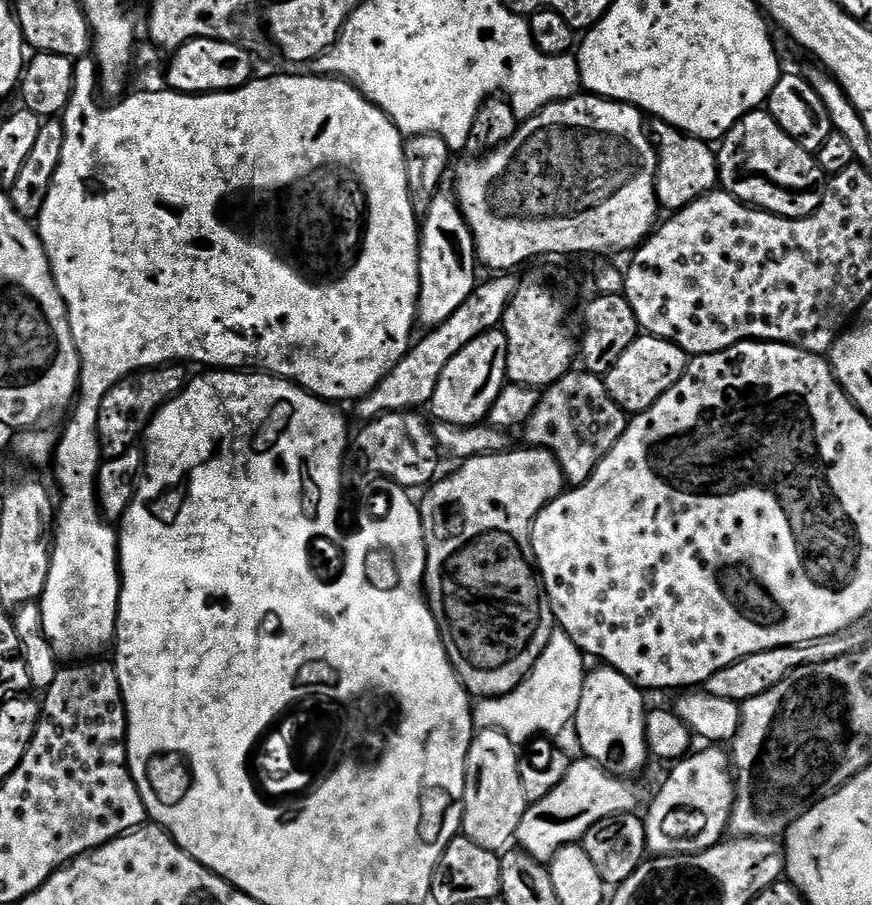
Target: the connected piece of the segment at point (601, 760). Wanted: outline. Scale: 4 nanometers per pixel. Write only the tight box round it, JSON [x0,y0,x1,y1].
[574,666,650,778]

